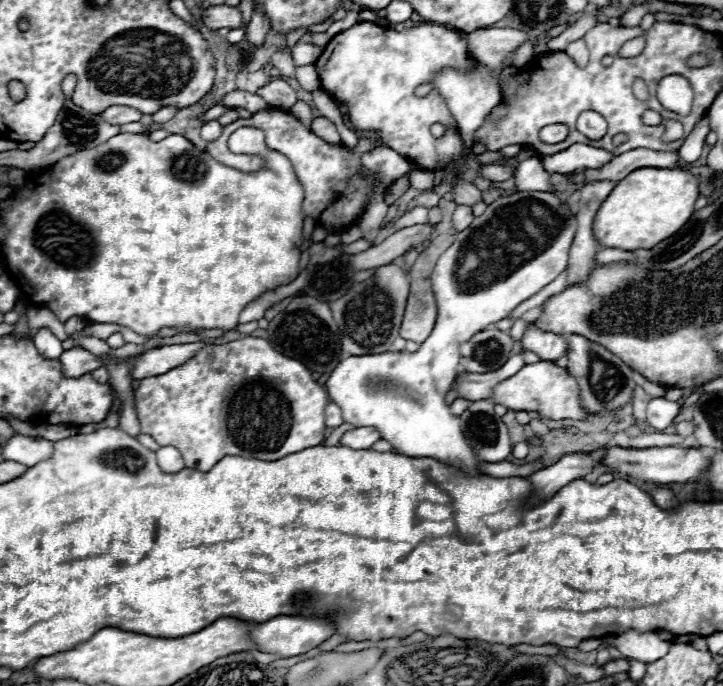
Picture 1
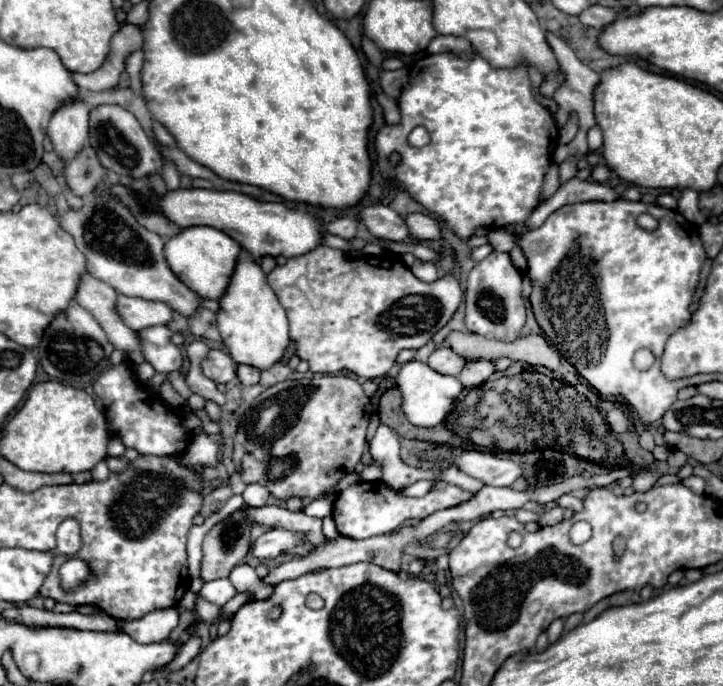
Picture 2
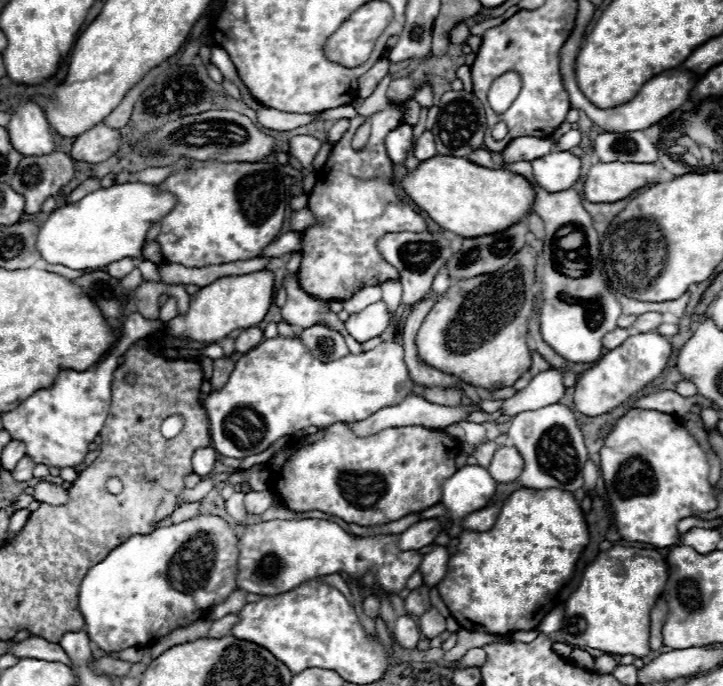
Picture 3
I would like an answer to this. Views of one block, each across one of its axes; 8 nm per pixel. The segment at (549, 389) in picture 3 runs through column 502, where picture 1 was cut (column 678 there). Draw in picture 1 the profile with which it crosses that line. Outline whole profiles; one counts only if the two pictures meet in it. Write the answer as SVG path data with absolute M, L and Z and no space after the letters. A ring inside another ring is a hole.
M652 398L648 402L646 420L648 420L648 424L652 428L664 430L674 422L678 412L680 412L680 404L678 402L672 402L672 400L666 400L666 398Z

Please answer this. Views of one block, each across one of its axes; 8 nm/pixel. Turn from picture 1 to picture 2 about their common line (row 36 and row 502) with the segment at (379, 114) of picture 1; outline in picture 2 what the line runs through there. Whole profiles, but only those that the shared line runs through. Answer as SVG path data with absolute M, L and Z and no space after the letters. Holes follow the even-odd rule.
M444 480L434 482L430 492L422 498L406 498L402 490L392 490L384 482L358 482L358 484L348 486L340 494L336 494L332 518L334 518L336 528L342 536L362 540L362 538L394 532L396 528L402 526L404 520L412 520L412 518L422 520L422 518L426 518L426 516L430 516L438 510L458 506L458 504L470 500L470 498L472 498L472 492L468 492L460 486L448 484Z

